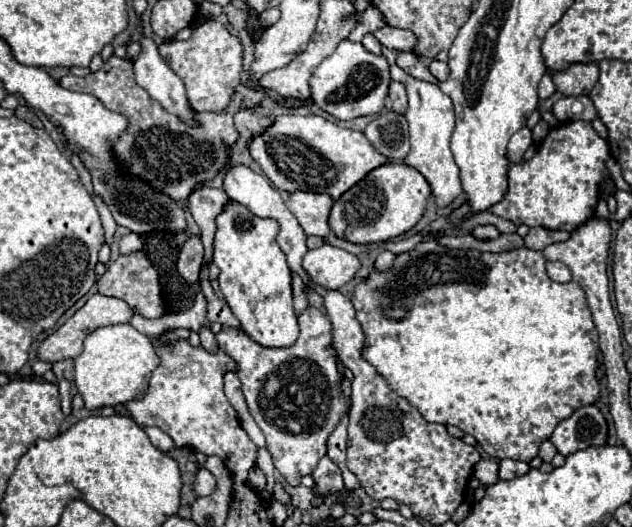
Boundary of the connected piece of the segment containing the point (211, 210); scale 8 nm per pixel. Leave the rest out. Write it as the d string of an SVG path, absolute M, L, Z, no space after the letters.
M199 185L191 191L187 197L187 207L195 219L195 223L201 229L201 241L203 241L203 265L211 263L211 245L215 235L215 217L223 211L223 205L229 201L227 193L223 189L213 189L207 185Z

